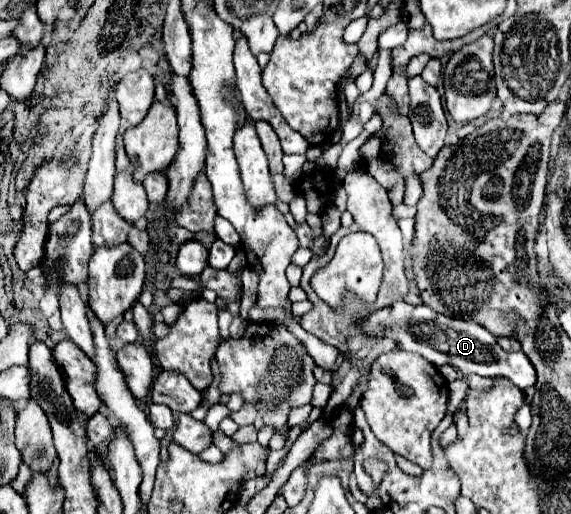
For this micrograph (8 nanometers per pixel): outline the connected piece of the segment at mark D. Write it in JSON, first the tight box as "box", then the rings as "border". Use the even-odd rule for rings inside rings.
{"box":[359,300,537,390],"border":[[[397,300],[391,306],[365,316],[361,320],[359,328],[365,336],[391,338],[399,350],[417,352],[435,366],[451,364],[465,378],[471,374],[491,376],[491,378],[503,376],[521,390],[533,386],[535,378],[537,378],[533,364],[529,362],[529,358],[523,352],[505,352],[495,344],[495,336],[491,332],[487,332],[483,326],[477,326],[475,322],[469,322],[469,320],[447,318],[447,316],[431,310],[425,304],[413,306],[403,300]]]}

